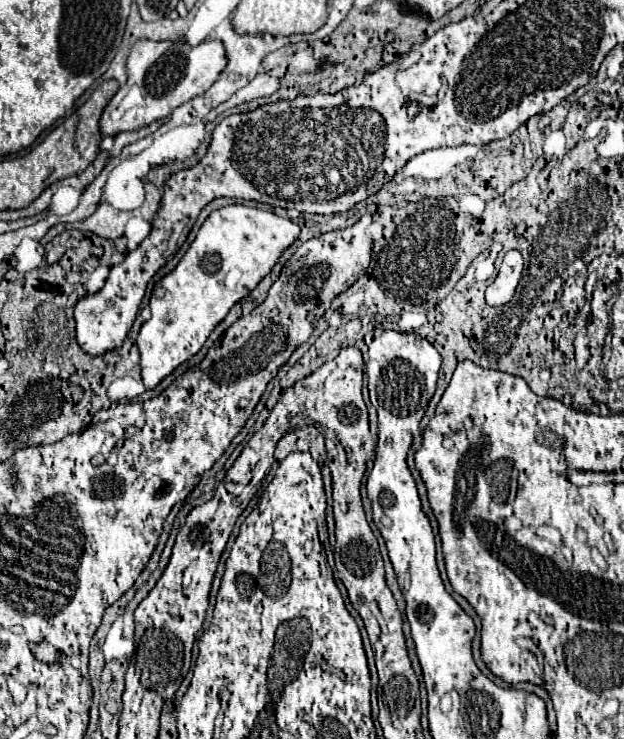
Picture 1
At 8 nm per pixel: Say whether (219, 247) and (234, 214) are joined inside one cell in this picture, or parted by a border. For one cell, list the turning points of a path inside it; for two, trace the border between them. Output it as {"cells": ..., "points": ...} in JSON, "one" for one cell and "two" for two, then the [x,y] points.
{"cells":"one","points":[[223,245]]}

